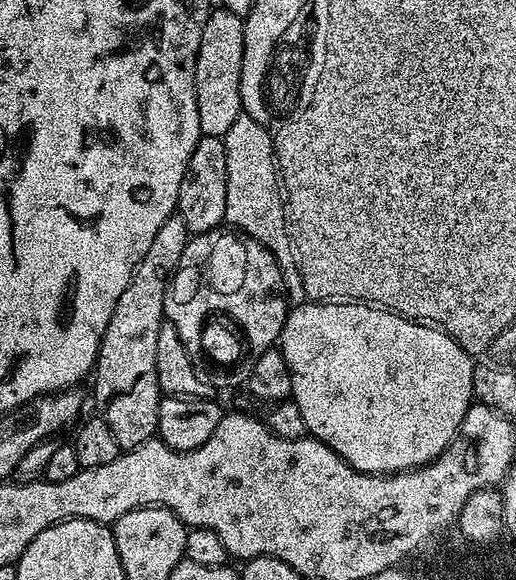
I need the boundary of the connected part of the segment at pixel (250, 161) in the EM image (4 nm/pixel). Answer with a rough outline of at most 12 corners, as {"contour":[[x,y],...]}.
{"contour":[[241,114],[225,146],[225,221],[265,246],[304,303],[268,125]]}

